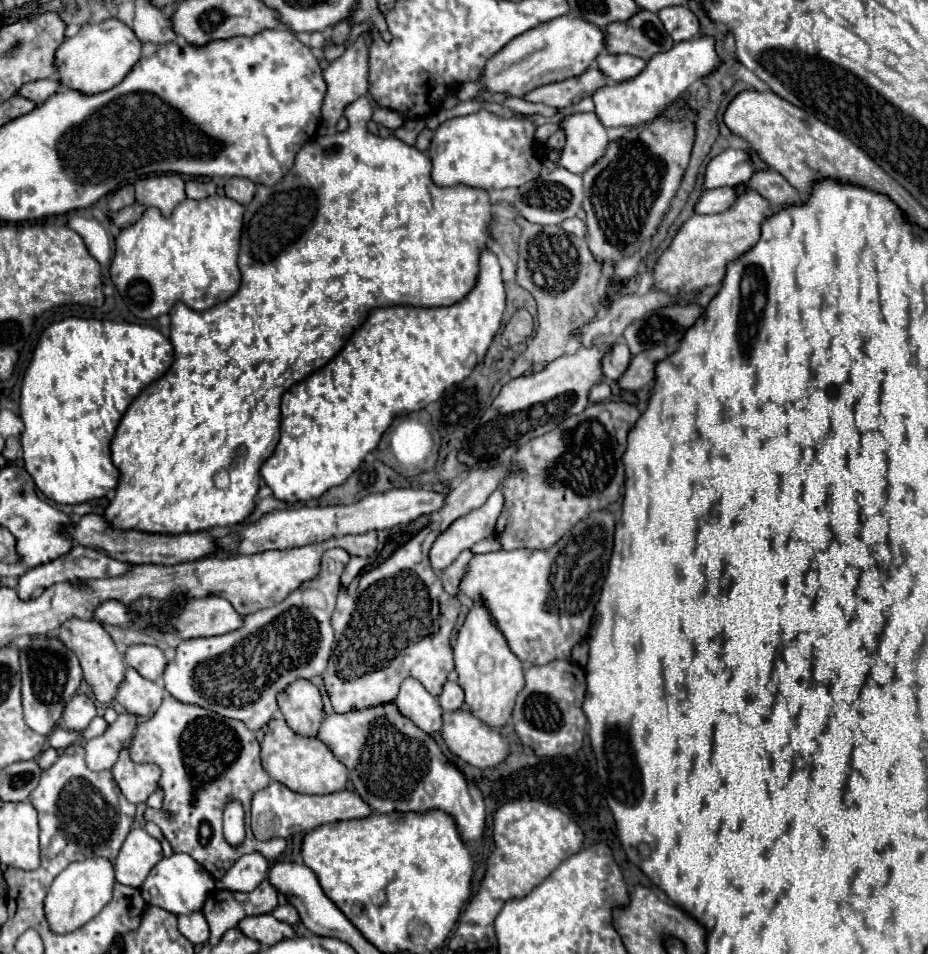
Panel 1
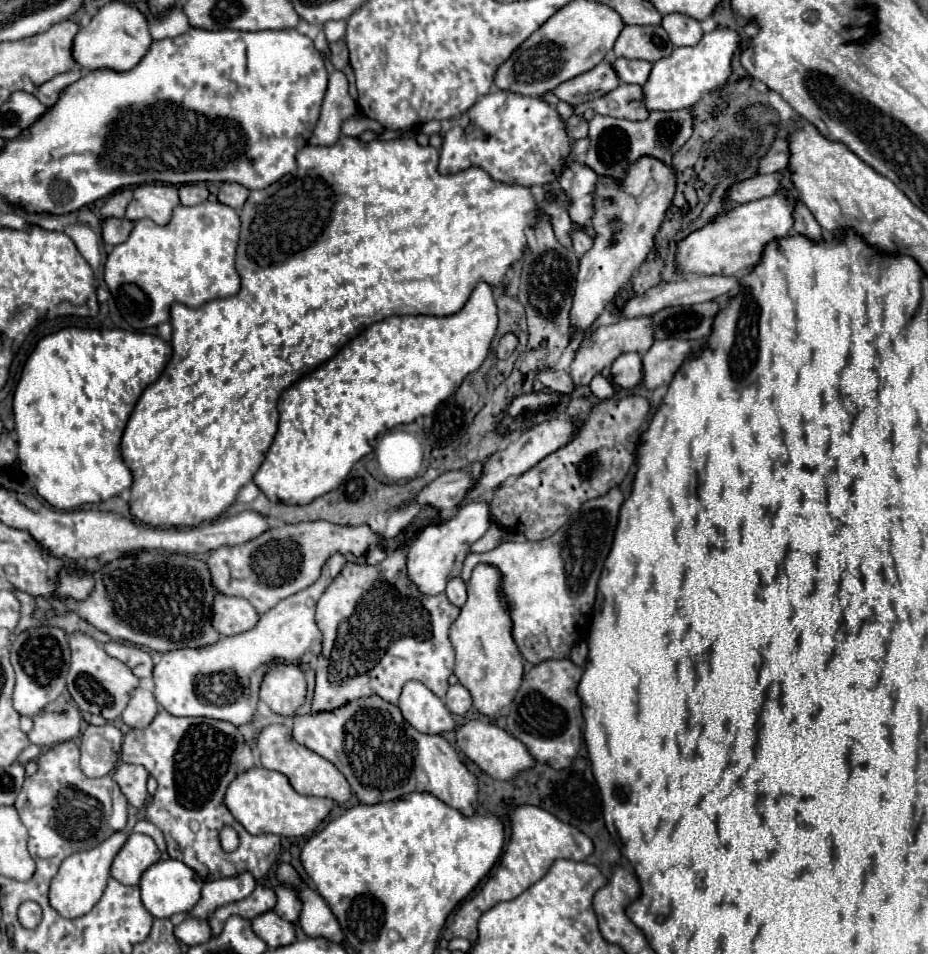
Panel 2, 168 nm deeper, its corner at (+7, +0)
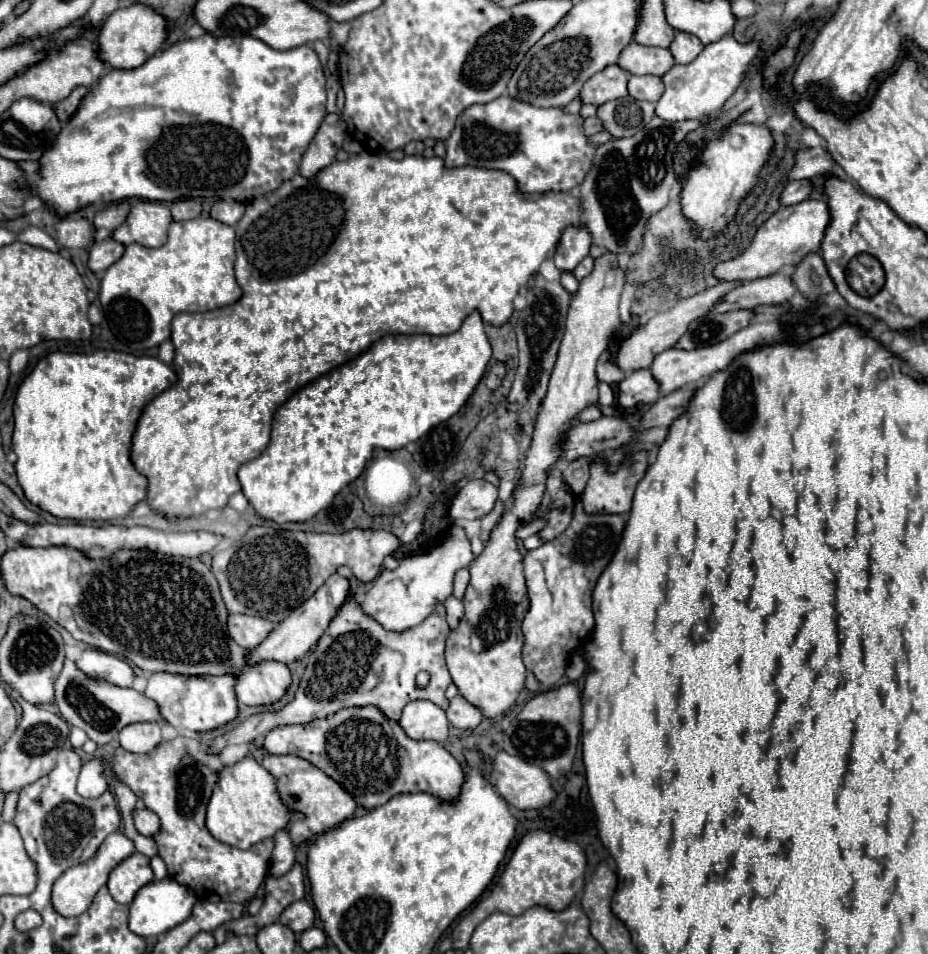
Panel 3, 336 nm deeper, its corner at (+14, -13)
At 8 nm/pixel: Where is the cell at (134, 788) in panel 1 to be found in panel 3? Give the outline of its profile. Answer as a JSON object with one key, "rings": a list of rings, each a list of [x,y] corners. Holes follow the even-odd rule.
{"rings":[[[134,810],[134,824],[136,824],[136,830],[144,836],[154,836],[158,830],[160,830],[160,822],[158,822],[158,816],[150,810]]]}

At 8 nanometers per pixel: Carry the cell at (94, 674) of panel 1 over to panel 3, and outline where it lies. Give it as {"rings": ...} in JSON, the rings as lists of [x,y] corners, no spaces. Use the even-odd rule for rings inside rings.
{"rings":[[[72,660],[64,662],[64,668],[60,672],[54,690],[56,690],[56,706],[62,718],[72,726],[82,728],[88,734],[88,738],[94,740],[96,744],[106,744],[114,740],[116,734],[128,724],[144,720],[154,720],[154,722],[162,720],[162,716],[158,714],[158,706],[154,706],[150,698],[136,692],[134,688],[122,688],[104,680],[90,678],[82,670],[78,670],[76,662]]]}

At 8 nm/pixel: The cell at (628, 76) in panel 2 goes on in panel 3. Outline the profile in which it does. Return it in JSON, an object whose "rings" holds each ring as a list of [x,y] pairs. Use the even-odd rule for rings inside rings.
{"rings":[[[630,76],[628,78],[628,94],[636,100],[656,102],[662,94],[662,82],[656,76]]]}

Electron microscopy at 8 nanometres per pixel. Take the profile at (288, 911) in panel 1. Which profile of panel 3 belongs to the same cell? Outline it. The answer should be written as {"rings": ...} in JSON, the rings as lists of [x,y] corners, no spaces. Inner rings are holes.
{"rings":[[[298,900],[298,902],[292,902],[280,914],[278,922],[288,926],[294,934],[300,934],[300,932],[304,932],[306,928],[310,928],[314,924],[314,910],[306,900]]]}

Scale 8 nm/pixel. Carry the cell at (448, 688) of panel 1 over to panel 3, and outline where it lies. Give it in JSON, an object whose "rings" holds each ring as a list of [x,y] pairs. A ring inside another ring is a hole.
{"rings":[[[460,694],[450,700],[450,706],[446,708],[446,716],[448,716],[448,722],[460,730],[476,728],[484,718],[480,710],[474,708],[470,702],[466,702]]]}

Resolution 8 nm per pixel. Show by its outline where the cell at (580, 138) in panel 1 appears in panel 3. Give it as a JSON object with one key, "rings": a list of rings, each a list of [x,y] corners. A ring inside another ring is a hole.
{"rings":[[[570,224],[564,228],[558,248],[556,248],[556,266],[560,270],[574,270],[578,262],[588,254],[592,244],[592,234],[586,230],[586,224]]]}

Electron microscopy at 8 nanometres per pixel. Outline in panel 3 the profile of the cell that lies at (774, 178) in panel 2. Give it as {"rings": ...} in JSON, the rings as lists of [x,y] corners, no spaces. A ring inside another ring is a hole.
{"rings":[[[798,180],[798,182],[788,182],[784,186],[784,190],[780,192],[780,204],[782,206],[790,206],[790,204],[798,204],[802,200],[806,200],[810,196],[810,184],[806,180]]]}

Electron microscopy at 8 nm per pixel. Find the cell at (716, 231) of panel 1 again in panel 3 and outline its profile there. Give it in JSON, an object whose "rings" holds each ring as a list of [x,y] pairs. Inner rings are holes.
{"rings":[[[804,200],[800,204],[780,208],[756,230],[750,246],[740,256],[730,258],[726,262],[718,262],[714,266],[714,278],[718,278],[720,282],[748,282],[770,276],[782,266],[794,266],[808,252],[820,250],[820,242],[828,222],[830,216],[824,200]]]}

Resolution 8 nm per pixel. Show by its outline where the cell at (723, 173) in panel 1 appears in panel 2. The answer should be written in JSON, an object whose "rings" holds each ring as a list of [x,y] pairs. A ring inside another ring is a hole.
{"rings":[[[777,138],[771,151],[761,159],[759,173],[775,173],[783,171],[789,163],[789,141],[786,138]]]}

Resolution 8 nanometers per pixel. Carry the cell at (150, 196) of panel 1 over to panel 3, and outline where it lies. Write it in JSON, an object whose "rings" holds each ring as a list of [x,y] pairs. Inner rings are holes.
{"rings":[[[138,200],[126,222],[112,232],[112,238],[126,244],[138,242],[148,248],[158,248],[166,242],[166,230],[172,222],[170,208],[165,202]]]}

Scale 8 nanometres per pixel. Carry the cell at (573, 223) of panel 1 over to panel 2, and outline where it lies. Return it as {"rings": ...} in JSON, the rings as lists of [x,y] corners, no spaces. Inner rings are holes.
{"rings":[[[573,229],[571,237],[573,237],[573,251],[575,251],[579,257],[581,257],[583,253],[587,253],[587,251],[593,247],[593,239],[591,239],[589,235],[585,235],[583,231]]]}

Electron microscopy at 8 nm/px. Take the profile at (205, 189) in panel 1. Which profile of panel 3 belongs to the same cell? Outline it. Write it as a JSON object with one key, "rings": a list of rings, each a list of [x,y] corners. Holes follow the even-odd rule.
{"rings":[[[176,200],[172,204],[172,218],[174,220],[192,220],[196,216],[200,216],[202,206],[198,200]]]}

